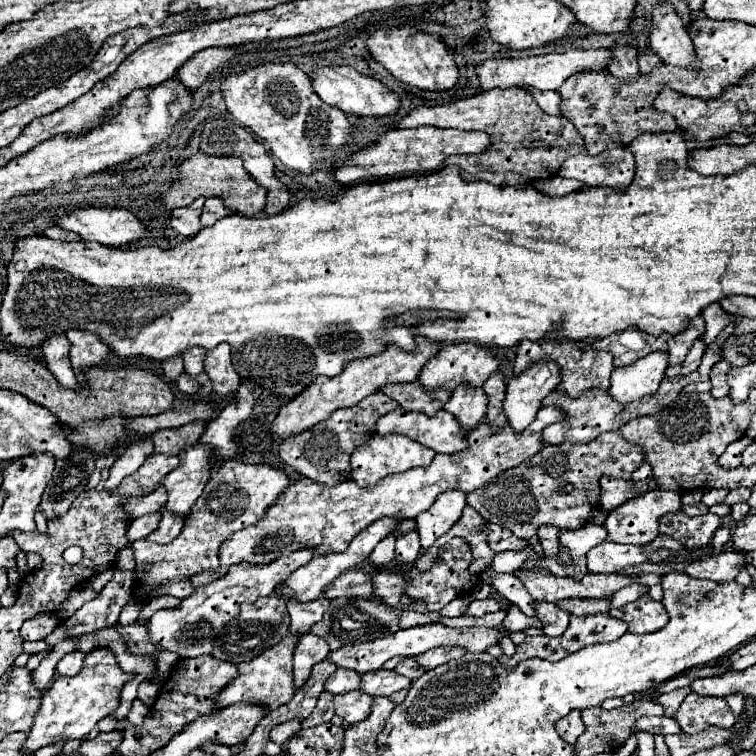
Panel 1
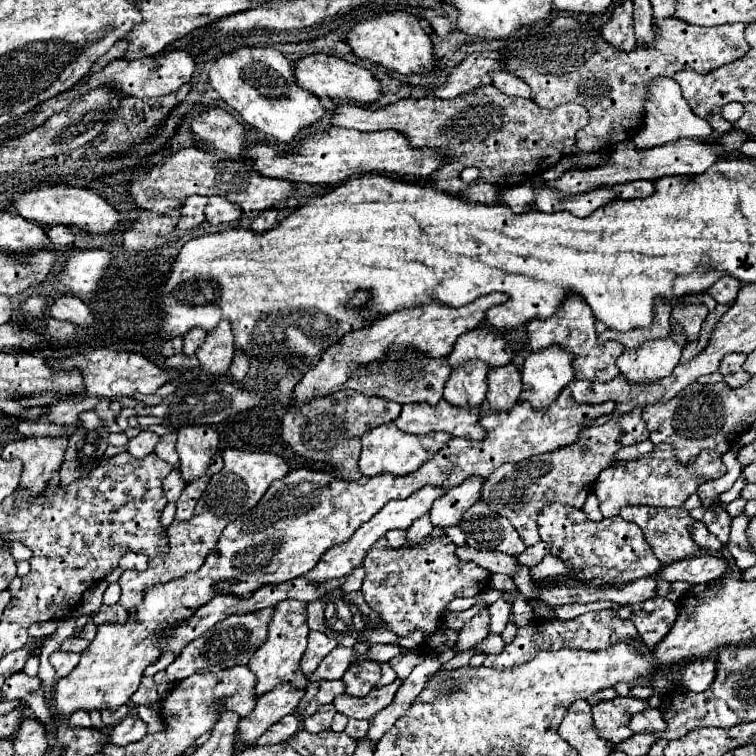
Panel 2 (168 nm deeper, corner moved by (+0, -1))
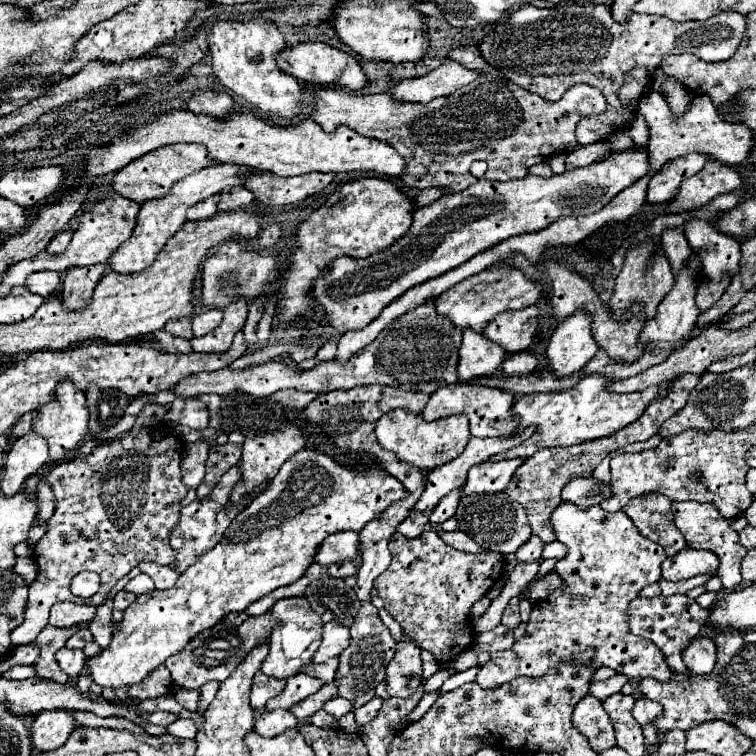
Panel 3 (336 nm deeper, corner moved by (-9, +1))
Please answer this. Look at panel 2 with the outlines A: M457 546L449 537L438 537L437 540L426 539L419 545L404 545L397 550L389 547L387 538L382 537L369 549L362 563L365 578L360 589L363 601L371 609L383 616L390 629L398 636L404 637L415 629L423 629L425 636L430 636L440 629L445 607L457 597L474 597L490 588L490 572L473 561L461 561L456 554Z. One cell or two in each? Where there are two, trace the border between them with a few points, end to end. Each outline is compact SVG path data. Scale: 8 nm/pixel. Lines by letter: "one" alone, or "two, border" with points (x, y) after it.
A: one

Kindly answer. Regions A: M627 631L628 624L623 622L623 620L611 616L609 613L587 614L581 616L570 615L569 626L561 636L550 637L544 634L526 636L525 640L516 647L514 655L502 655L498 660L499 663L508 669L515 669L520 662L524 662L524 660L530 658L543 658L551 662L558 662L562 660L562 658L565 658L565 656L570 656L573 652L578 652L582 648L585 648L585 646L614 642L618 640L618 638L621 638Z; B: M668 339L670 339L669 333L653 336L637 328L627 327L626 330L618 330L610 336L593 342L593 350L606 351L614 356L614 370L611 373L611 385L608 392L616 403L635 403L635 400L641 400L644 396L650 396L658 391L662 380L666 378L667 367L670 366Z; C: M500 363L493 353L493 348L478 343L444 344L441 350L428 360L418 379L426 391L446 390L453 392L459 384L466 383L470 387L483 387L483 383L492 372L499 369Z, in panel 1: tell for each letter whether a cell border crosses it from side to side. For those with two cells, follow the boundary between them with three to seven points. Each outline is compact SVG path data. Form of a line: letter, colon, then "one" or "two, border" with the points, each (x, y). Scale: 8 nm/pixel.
A: one
B: two, border (667, 352), (651, 351), (627, 365), (614, 368)
C: one

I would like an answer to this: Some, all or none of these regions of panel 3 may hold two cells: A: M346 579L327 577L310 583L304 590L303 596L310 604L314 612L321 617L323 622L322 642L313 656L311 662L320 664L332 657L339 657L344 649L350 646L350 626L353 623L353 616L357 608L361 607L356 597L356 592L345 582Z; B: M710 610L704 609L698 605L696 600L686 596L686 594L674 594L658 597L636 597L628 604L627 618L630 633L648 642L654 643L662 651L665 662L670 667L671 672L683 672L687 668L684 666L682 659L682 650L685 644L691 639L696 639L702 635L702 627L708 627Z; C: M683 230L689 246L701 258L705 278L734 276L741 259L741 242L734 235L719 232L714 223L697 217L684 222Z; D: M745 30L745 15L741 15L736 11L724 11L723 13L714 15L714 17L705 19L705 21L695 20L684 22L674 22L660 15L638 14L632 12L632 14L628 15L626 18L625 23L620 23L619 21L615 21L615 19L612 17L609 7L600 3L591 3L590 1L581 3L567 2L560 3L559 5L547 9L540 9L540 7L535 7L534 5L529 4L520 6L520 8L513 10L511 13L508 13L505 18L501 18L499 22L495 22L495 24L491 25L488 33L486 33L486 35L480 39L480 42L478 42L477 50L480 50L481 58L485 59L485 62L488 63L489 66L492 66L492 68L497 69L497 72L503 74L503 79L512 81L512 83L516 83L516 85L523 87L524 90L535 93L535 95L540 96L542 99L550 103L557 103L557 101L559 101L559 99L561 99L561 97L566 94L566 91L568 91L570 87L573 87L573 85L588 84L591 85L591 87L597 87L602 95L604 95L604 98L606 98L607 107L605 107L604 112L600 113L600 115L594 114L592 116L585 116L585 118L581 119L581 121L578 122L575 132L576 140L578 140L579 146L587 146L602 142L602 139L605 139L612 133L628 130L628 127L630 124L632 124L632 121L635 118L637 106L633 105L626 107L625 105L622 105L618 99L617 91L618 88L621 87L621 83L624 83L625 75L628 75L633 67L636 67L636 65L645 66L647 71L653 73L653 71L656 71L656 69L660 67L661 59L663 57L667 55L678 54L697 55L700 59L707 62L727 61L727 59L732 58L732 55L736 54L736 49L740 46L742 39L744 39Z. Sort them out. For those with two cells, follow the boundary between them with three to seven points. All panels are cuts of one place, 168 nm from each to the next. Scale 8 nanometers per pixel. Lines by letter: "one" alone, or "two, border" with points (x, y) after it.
A: two, border (323, 623), (328, 620), (335, 620), (349, 627)
B: one
C: one
D: one

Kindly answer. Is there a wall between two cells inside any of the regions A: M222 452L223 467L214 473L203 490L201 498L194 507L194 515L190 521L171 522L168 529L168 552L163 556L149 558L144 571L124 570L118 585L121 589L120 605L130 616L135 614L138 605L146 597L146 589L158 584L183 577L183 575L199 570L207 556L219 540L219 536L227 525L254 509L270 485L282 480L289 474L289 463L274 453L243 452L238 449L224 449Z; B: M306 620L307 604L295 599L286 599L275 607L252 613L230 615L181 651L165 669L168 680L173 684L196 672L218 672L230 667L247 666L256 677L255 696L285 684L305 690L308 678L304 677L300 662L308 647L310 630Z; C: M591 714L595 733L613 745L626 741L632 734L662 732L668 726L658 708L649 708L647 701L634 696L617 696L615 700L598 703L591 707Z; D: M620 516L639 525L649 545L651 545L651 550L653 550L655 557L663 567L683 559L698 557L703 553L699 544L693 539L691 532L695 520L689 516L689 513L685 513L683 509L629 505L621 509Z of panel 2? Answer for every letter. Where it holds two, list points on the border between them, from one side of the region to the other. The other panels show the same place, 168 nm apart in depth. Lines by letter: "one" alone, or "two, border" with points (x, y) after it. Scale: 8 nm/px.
A: one
B: two, border (274, 607), (274, 613), (267, 628), (266, 639), (249, 657), (247, 665)
C: two, border (648, 707), (637, 712), (628, 721), (628, 728), (632, 733)
D: one

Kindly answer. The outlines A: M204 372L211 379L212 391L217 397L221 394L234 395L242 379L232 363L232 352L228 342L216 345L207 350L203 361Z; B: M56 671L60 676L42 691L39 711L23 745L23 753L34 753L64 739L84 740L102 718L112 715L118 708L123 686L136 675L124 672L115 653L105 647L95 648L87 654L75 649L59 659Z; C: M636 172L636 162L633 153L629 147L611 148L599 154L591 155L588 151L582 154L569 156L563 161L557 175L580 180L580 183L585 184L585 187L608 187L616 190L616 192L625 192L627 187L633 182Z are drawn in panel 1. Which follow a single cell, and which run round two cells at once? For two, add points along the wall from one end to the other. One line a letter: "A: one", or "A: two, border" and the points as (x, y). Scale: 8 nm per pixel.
A: one
B: two, border (85, 654), (82, 665), (75, 675), (60, 676)
C: one

